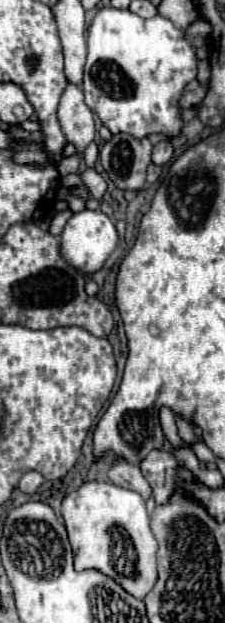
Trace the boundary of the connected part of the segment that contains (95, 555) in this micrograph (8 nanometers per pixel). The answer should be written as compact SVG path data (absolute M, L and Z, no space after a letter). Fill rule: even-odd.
M86 480L78 490L64 496L62 516L72 544L76 570L96 568L114 578L126 592L130 592L134 598L140 600L144 598L144 594L148 594L148 590L152 590L152 586L156 584L156 538L150 530L150 516L146 512L144 498L138 492L120 488L112 482Z

